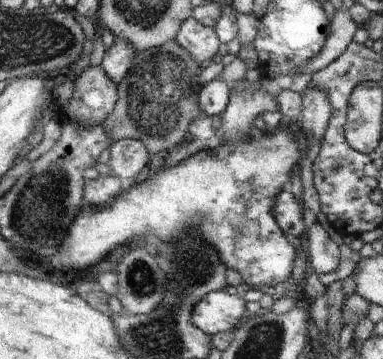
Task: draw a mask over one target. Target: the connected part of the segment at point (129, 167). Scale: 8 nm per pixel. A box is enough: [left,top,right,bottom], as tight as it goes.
[108,138,150,180]

